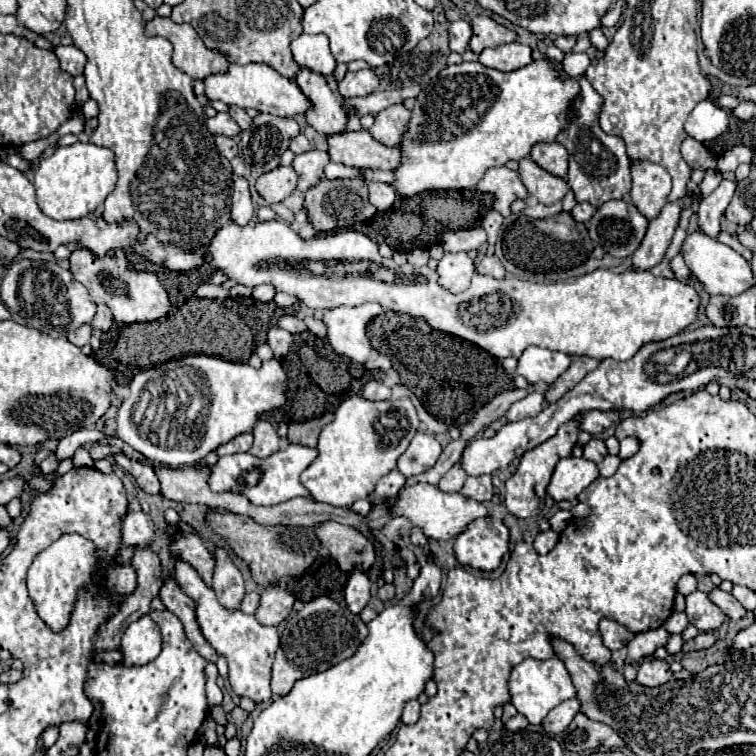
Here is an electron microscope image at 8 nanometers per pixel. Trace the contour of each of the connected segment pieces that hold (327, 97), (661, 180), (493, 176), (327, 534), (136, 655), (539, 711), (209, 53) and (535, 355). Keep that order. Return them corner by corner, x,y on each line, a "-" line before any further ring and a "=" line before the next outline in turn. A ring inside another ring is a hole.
302,68
296,76
296,84
310,98
312,108
306,112
306,122
320,134
344,134
346,116
340,102
334,98
322,74
316,74
308,68
=
638,162
632,164
632,190
630,198
634,206
652,220
658,216
662,206
668,202
672,182
670,174
652,162
=
504,166
490,168
478,182
478,190
494,196
494,210
498,210
502,216
510,214
510,204
514,200
528,198
528,190
520,182
518,172
512,172
=
320,522
320,526
314,526
314,532
344,572
356,568
366,572
374,564
374,546
356,528
338,522
=
148,614
144,618
138,618
132,622
122,638
122,654
124,654
124,664
146,664
154,660
160,654
160,628
=
526,658
518,666
512,668
510,680
508,680
508,690
510,690
510,702
514,708
528,718
530,724
540,724
546,714
558,706
564,700
570,700
576,696
574,684
570,680
570,674
560,658
550,658
550,660
536,660
536,658
=
156,16
146,22
146,34
168,38
174,46
172,64
194,80
204,80
212,74
224,74
224,70
228,70
228,58
224,58
220,50
206,48
202,38
188,24
176,24
170,18
=
528,346
518,360
518,374
528,378
532,384
544,382
550,386
564,370
568,370
570,364
572,358
564,352
552,352
546,348

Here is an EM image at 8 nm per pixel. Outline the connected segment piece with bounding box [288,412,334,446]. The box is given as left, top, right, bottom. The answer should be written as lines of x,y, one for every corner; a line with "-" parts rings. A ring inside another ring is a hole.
326,412
320,418
312,418
312,420
304,420
304,422
292,422
288,426
288,440
290,442
296,442
296,444
304,444
304,446
316,446
322,428
332,418
334,418
334,414
332,412

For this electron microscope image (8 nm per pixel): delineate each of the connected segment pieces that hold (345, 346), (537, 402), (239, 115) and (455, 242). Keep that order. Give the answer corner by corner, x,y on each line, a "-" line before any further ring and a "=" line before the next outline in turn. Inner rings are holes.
362,304
356,308
338,306
324,312
324,324
328,328
330,346
348,356
356,364
364,364
372,352
372,346
366,338
366,324
382,314
384,308
380,304
=
532,392
532,394
528,394
526,398
514,402
514,404
508,408
506,416
508,416
510,422
514,422
514,420
524,420
524,418
530,418
530,416
540,414
542,406
544,406
544,394
542,394
542,392
=
230,106
228,108
228,114
238,122
238,126
242,128
242,130
248,130
250,126
252,126
252,118
244,112
244,108
238,108
238,106
=
482,226
460,228
460,230
444,230
442,232
442,248
444,252
470,252
478,250
486,242
486,232

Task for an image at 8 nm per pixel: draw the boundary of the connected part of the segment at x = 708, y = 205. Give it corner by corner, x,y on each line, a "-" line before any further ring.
722,180
720,186
702,200
698,208
698,220
700,220
700,232
714,238
720,232
720,218
724,210
728,208
728,202
732,200
732,194
736,192
738,182
734,180

